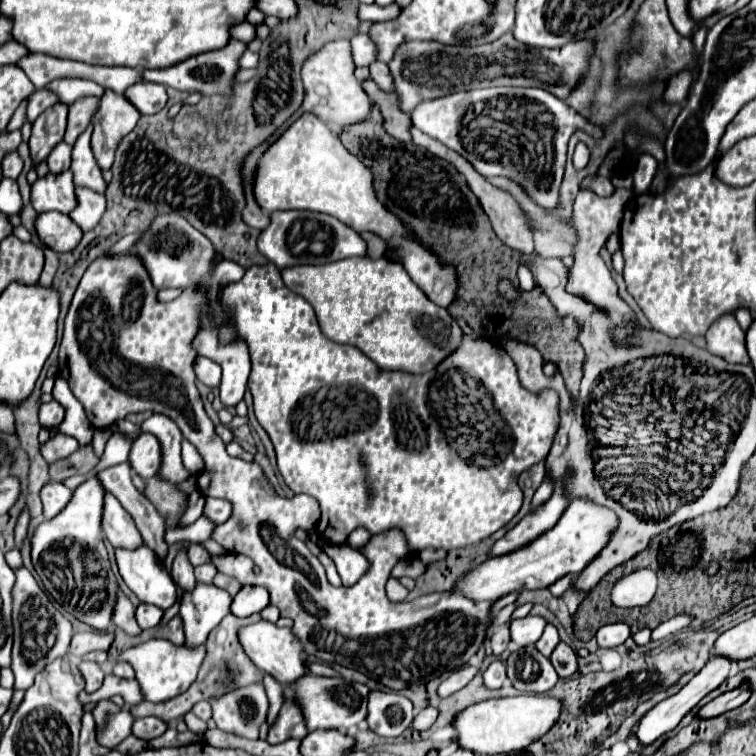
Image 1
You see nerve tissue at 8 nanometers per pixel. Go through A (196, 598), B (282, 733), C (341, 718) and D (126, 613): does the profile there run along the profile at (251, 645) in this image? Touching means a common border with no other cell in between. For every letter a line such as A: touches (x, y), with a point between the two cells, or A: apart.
A: apart
B: apart
C: touches (295, 678)
D: apart

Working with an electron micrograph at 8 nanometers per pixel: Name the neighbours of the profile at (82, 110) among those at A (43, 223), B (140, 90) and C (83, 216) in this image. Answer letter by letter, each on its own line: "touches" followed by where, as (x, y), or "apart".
A: apart
B: apart
C: apart

